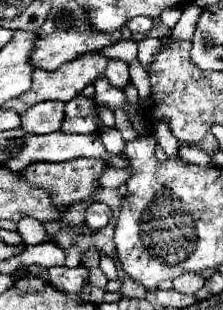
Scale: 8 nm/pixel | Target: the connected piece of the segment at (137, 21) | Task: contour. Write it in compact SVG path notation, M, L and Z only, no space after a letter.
M135 16L127 22L127 28L133 32L133 34L147 34L153 26L153 20L151 18L143 18L143 16Z

